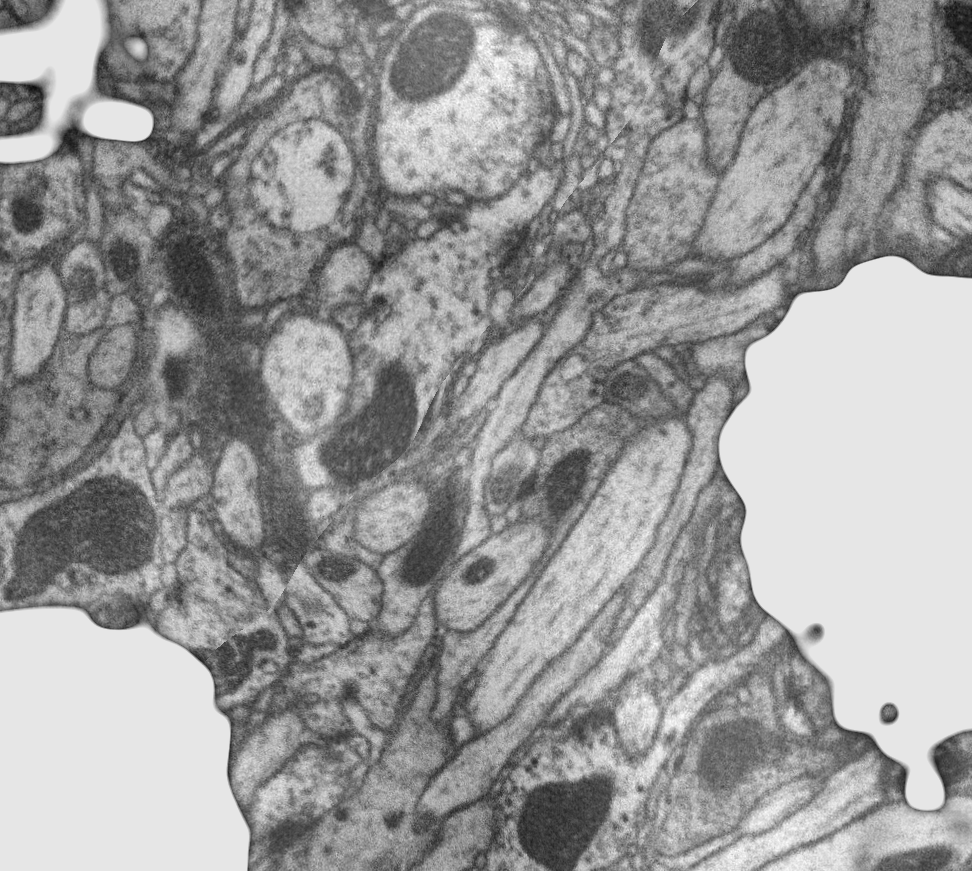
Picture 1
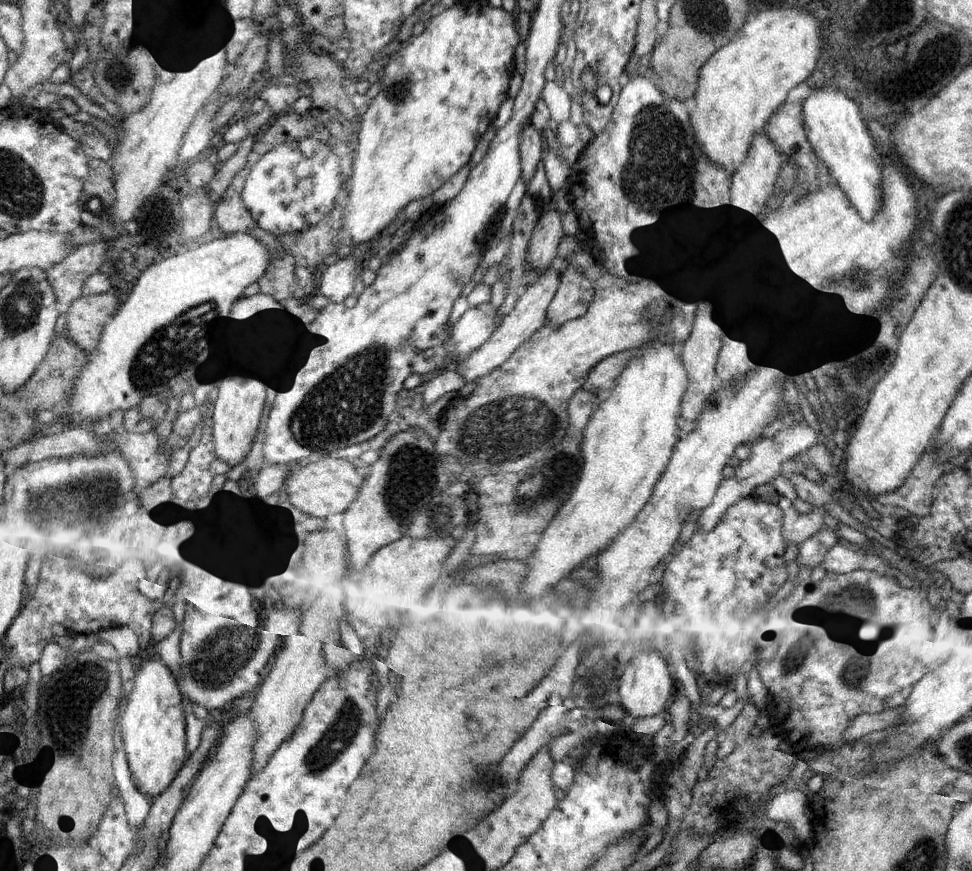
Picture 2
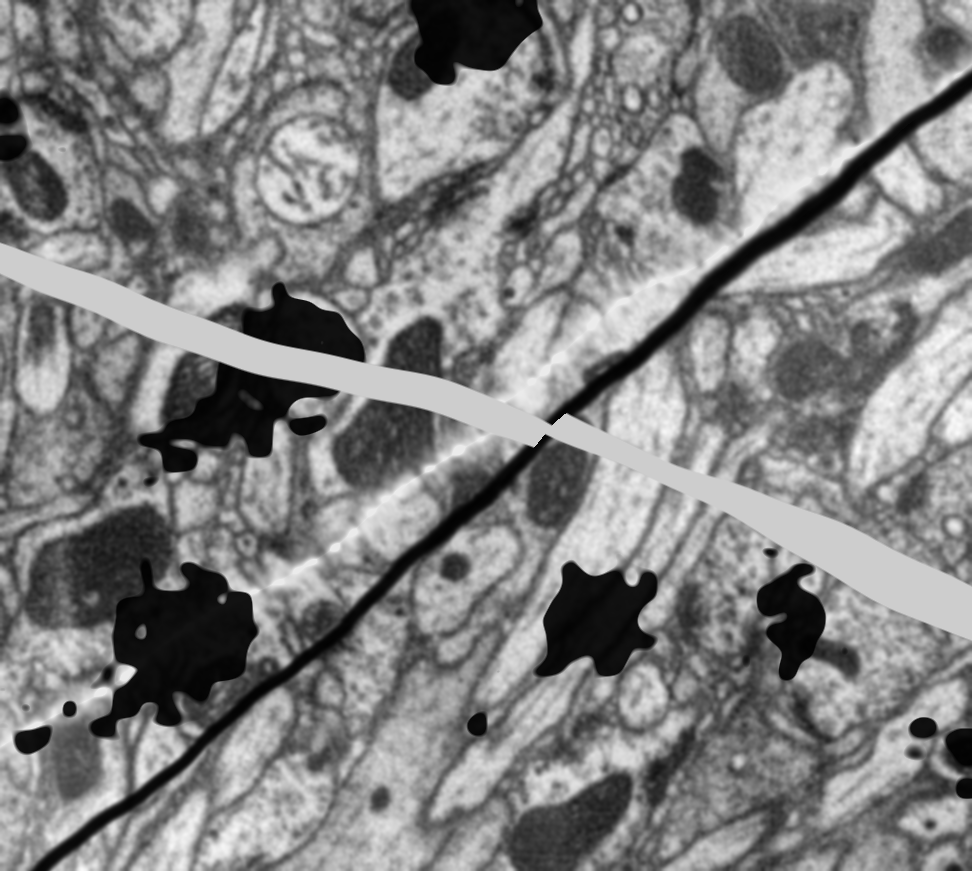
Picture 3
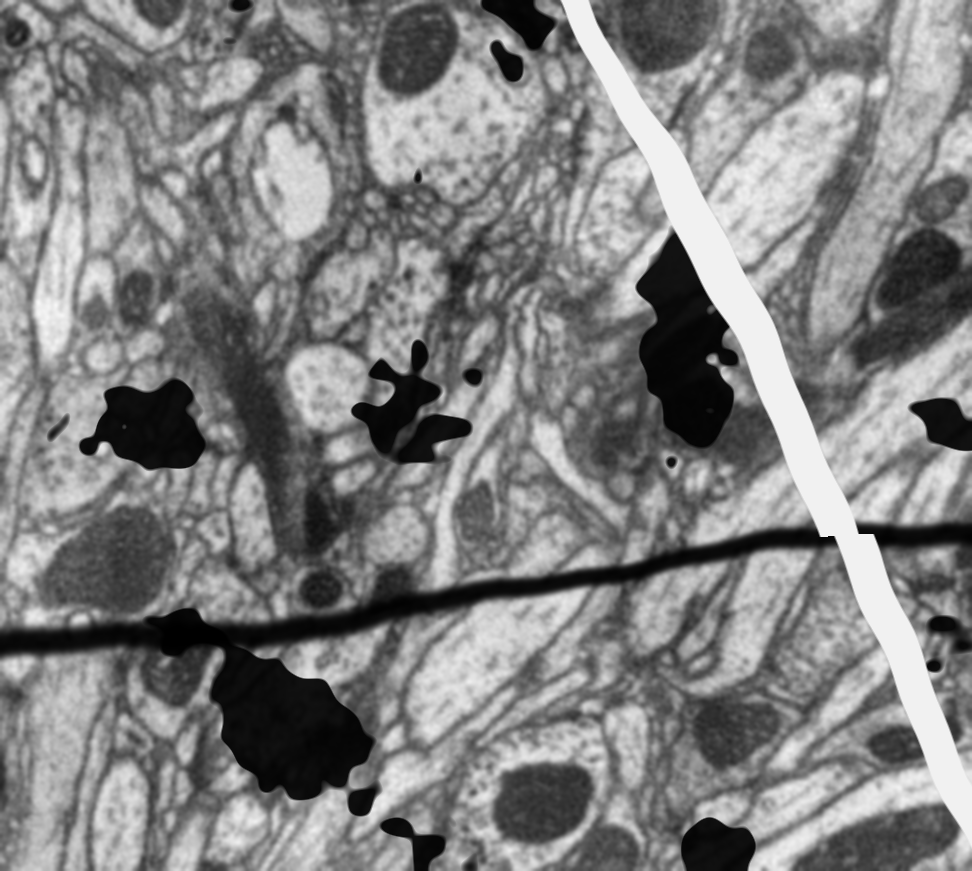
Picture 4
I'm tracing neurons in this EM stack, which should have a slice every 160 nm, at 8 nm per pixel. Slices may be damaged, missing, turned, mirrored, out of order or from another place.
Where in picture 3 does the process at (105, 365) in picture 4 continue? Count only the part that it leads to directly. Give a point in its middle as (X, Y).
(88, 320)

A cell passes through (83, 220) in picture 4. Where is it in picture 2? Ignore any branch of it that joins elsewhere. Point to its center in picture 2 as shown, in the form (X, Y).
(26, 322)

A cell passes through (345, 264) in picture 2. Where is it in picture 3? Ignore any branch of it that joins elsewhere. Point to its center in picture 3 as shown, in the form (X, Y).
(363, 271)

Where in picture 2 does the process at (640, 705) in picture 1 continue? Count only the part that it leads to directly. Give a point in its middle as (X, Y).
(645, 687)

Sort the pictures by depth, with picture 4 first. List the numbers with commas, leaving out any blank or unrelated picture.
4, 1, 3, 2

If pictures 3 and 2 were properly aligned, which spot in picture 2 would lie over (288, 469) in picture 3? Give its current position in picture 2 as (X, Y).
(251, 427)

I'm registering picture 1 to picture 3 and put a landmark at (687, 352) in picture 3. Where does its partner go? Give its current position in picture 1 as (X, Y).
(698, 381)

